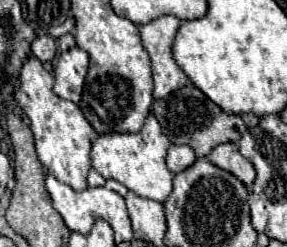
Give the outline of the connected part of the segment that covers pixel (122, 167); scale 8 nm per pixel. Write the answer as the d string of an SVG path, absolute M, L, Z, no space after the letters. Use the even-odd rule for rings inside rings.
M149 115L143 129L137 135L129 135L129 133L127 135L115 135L115 133L99 135L93 141L91 161L93 161L93 169L99 171L105 179L123 183L129 191L133 191L139 197L165 203L165 199L171 193L171 181L173 181L173 173L165 165L165 155L169 147L171 143L161 133L159 123L155 121L155 115Z

